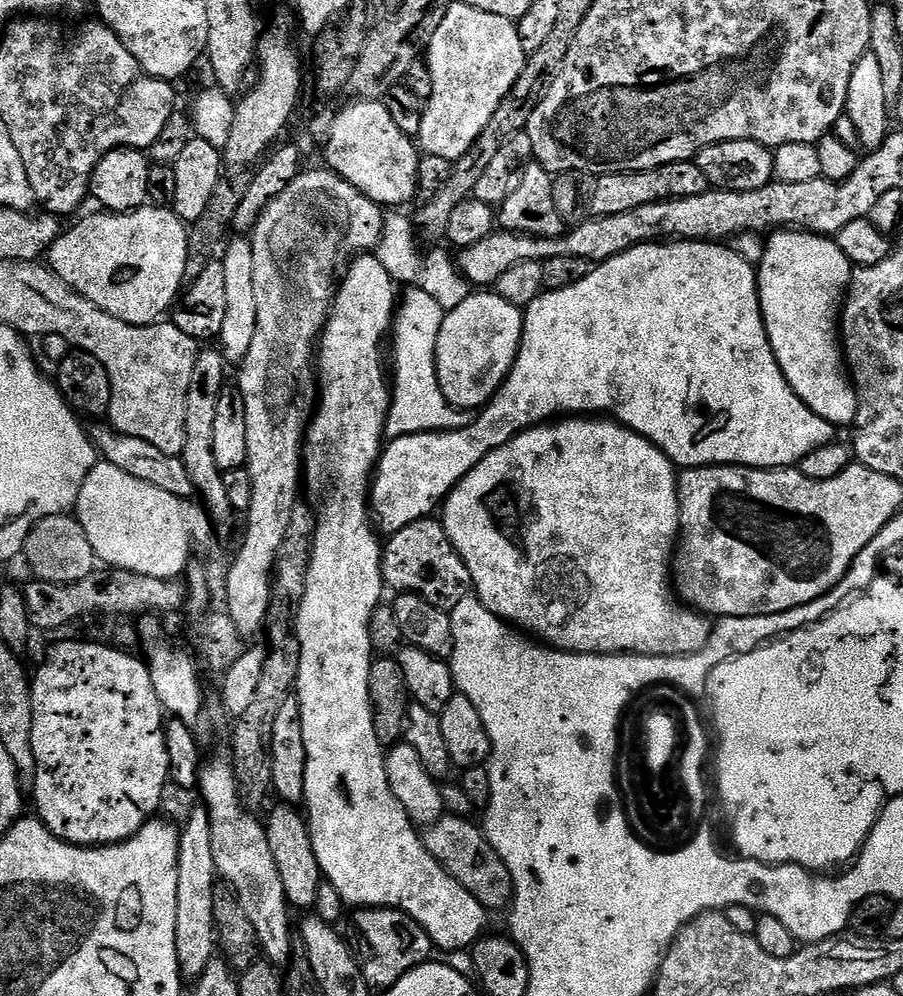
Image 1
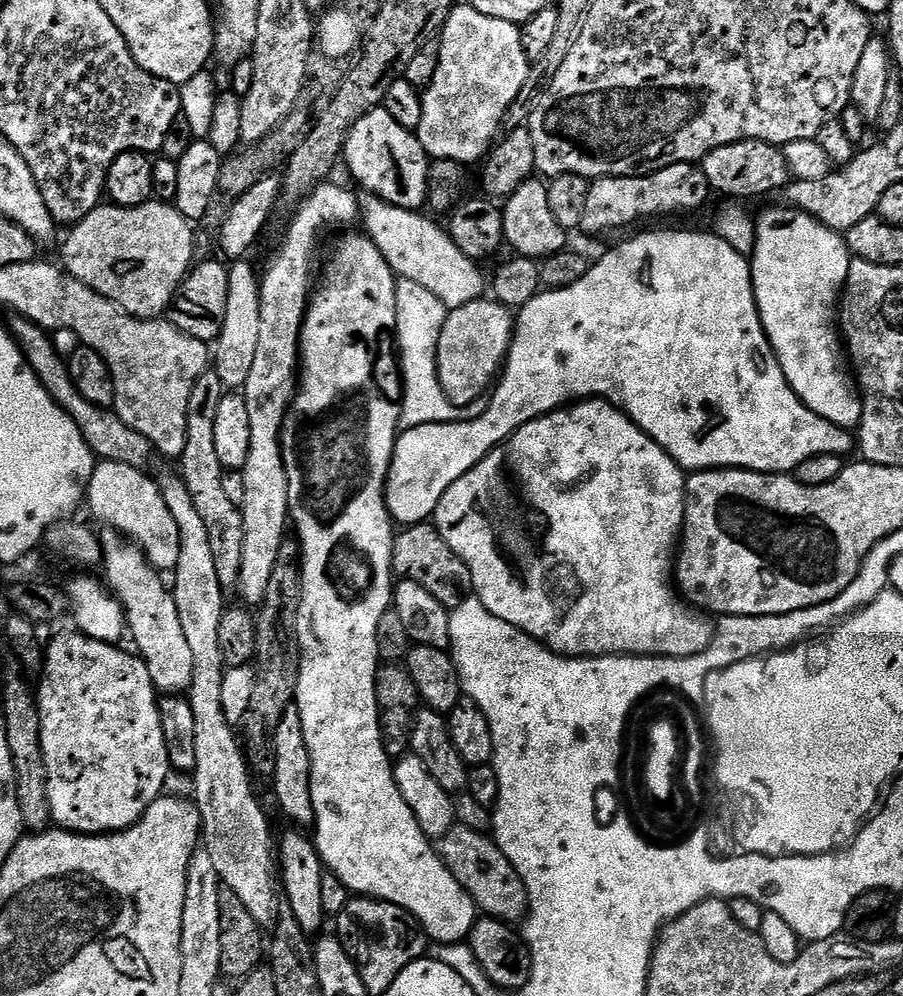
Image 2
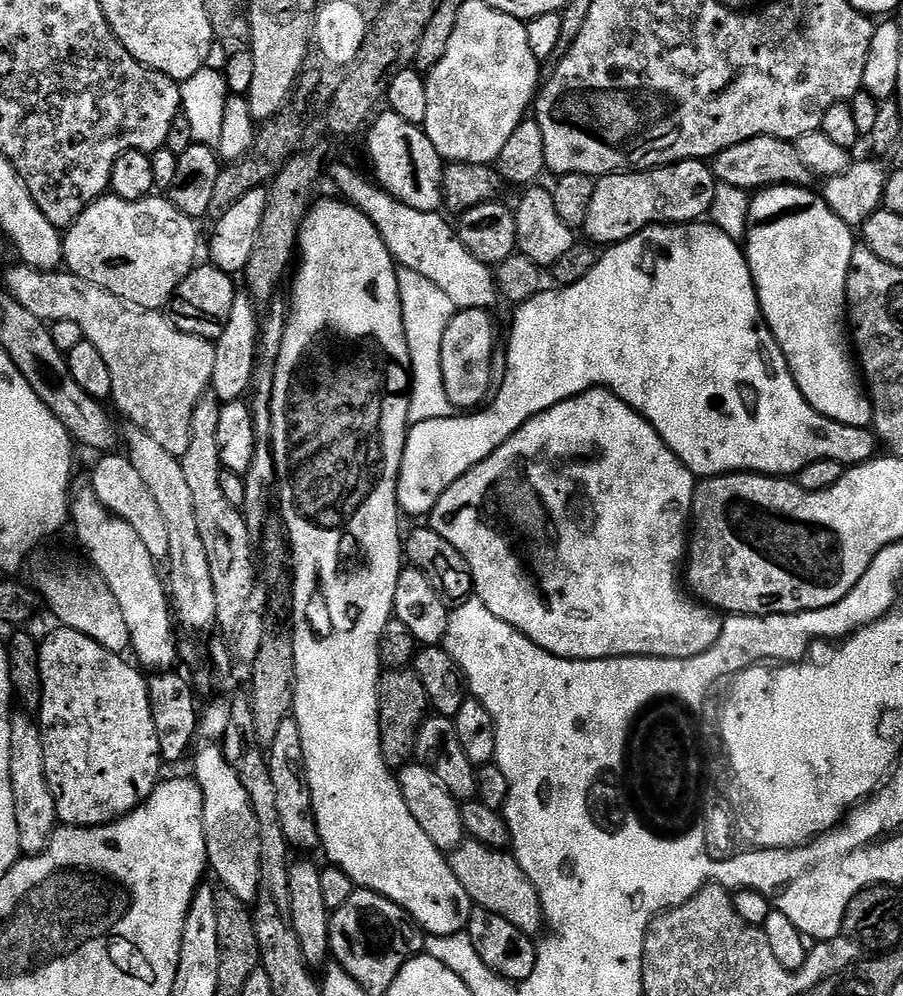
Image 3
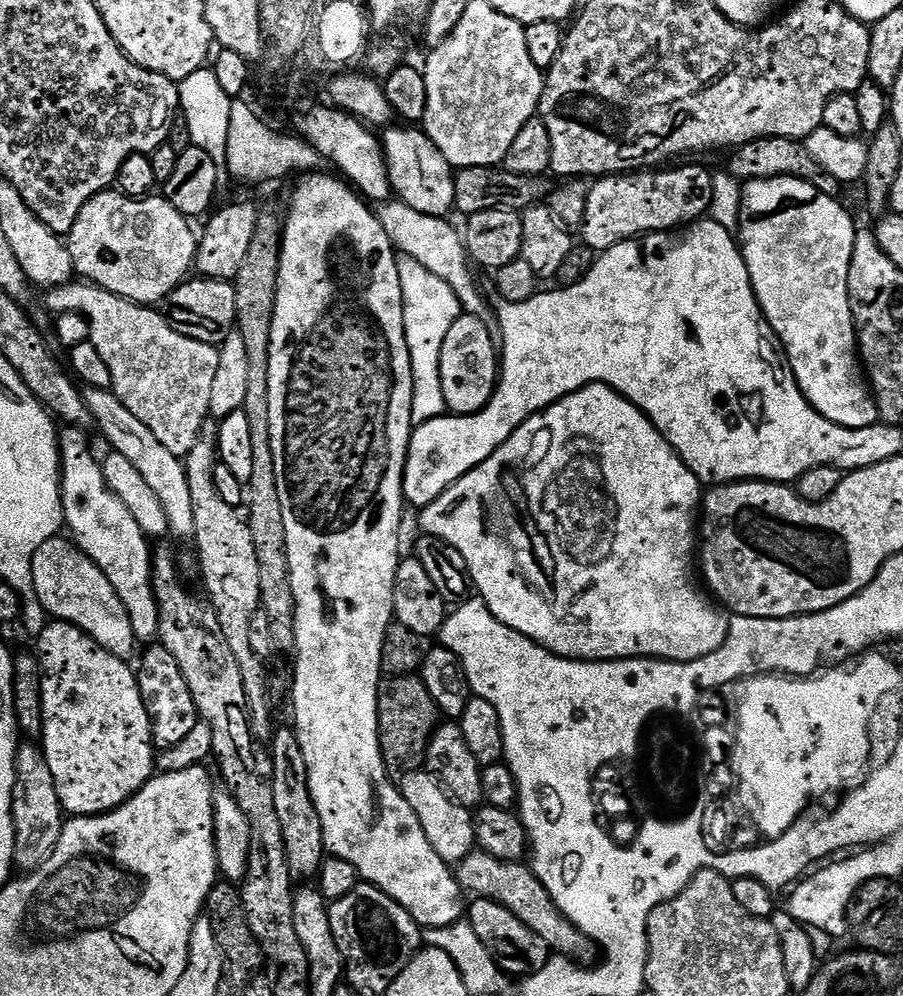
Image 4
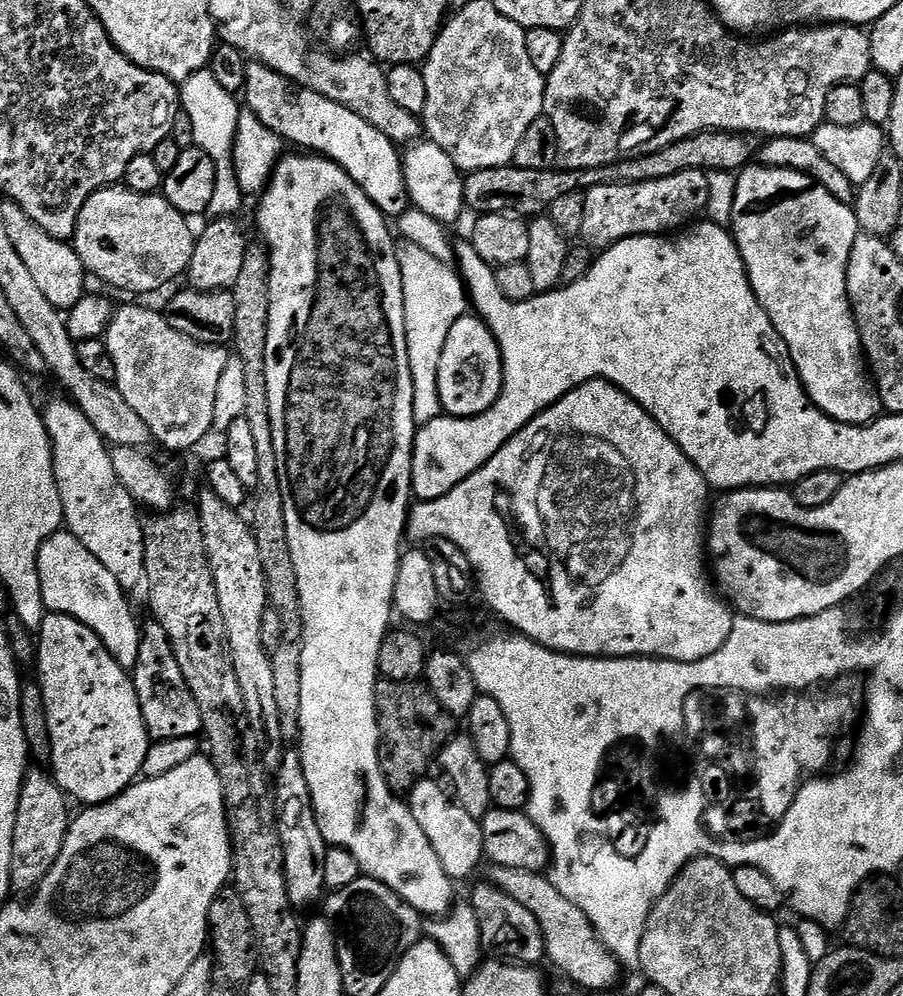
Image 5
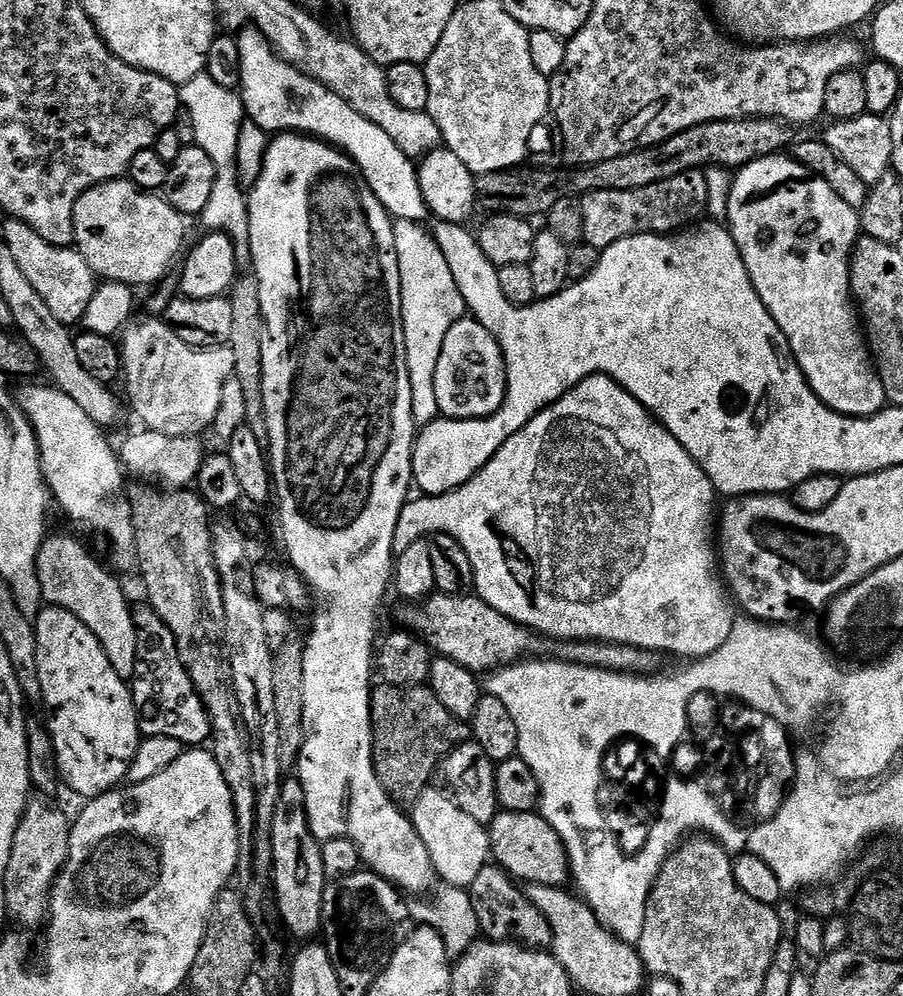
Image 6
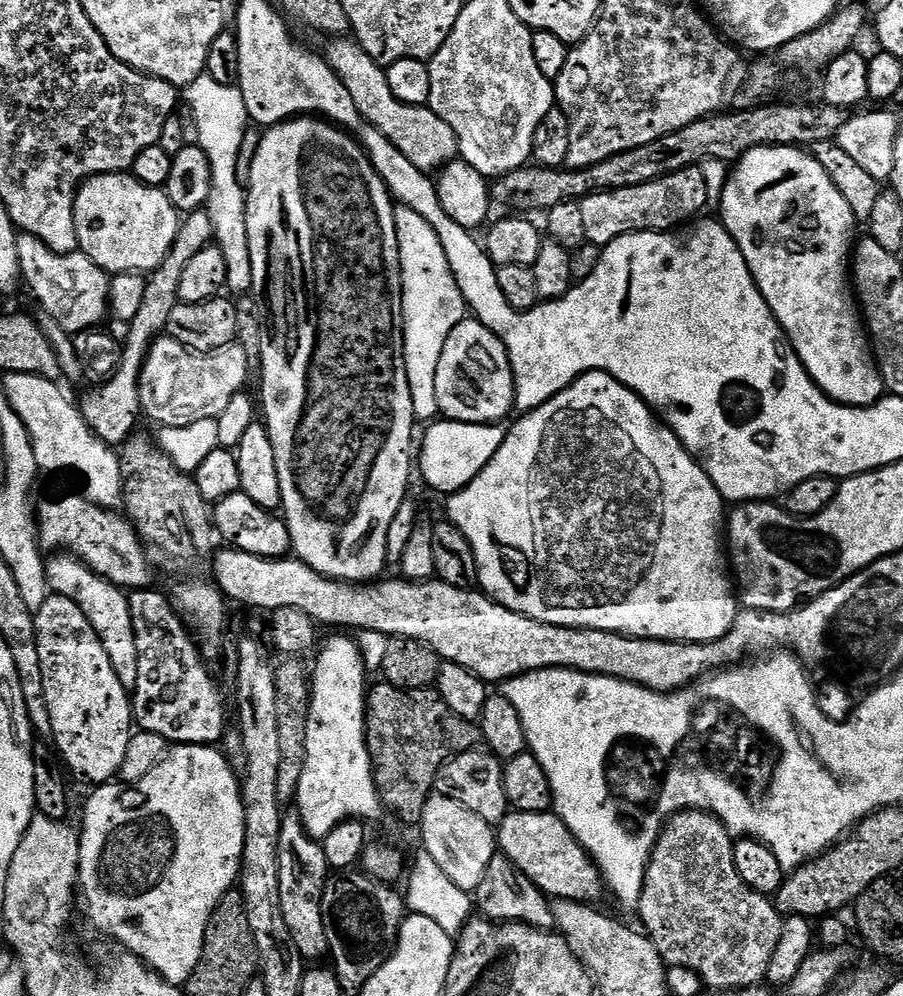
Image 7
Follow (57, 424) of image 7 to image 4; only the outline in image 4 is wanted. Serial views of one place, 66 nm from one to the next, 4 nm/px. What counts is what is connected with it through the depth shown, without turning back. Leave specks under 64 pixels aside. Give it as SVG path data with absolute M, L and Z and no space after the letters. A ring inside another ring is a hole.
M68 426L59 433L60 442L60 506L62 509L62 520L69 528L71 539L77 548L81 548L93 562L110 578L110 586L122 598L122 606L126 606L126 614L130 614L130 626L134 626L134 634L137 641L152 642L157 639L160 631L160 615L158 614L158 602L156 601L156 592L152 588L152 554L153 549L148 548L150 544L149 537L144 535L142 526L130 514L126 502L118 498L110 490L110 486L104 477L104 465L92 453L92 448L88 445L89 433L85 429L75 426Z

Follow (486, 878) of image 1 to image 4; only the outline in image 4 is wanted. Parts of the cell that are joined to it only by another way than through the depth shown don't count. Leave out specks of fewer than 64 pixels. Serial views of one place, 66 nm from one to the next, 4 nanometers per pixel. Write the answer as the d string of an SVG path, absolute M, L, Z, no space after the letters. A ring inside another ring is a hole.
M474 850L458 865L455 873L465 893L481 900L493 900L518 914L518 918L522 918L522 922L526 922L526 926L530 926L553 953L569 958L580 958L583 954L586 937L560 913L546 886L542 886L527 863L494 858L489 852Z

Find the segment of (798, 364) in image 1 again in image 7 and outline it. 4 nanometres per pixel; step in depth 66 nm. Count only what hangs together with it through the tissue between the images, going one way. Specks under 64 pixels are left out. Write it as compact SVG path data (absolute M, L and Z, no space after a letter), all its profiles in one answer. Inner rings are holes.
M800 146L750 150L741 160L735 161L734 167L728 173L728 181L725 183L725 188L721 194L718 216L724 225L724 229L734 238L734 242L742 250L750 274L756 279L758 290L766 298L766 302L775 314L778 323L783 326L784 333L788 335L788 341L792 343L792 348L798 354L800 361L804 363L804 369L808 371L815 384L831 400L835 400L837 404L844 404L847 408L868 408L872 404L877 404L886 392L884 379L880 377L880 370L876 366L876 357L868 339L866 325L857 301L854 299L853 289L850 287L849 260L850 253L854 248L852 231L858 228L858 221L854 218L849 204L846 203L846 198L842 198L842 194L838 194L838 186L834 186L834 182L830 182L830 174L826 174L826 170L822 170L822 166L813 158L811 151Z

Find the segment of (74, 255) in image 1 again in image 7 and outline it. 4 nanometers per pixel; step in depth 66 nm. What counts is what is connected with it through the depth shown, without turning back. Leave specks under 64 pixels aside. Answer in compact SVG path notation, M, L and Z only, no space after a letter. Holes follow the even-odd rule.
M110 172L106 176L91 176L88 180L81 184L76 191L76 201L74 202L74 226L78 230L78 242L80 243L79 251L89 256L103 272L109 274L151 274L164 261L166 254L170 250L170 246L174 246L174 238L180 229L181 213L176 211L176 207L170 202L167 192L146 186L142 182L138 182L136 177L131 174L121 174L118 172Z

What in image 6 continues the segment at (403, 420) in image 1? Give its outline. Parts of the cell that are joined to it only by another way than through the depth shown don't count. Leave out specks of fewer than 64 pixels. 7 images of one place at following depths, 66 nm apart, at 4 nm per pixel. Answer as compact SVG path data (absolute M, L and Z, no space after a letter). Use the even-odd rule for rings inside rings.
M396 220L394 230L394 246L398 254L398 270L400 271L400 289L402 290L402 326L406 338L406 366L410 370L410 394L414 422L418 426L433 424L441 415L438 406L438 394L434 394L434 370L438 370L438 358L442 354L442 342L446 342L446 334L450 334L450 326L465 319L468 307L458 290L458 282L454 282L454 274L450 274L450 262L446 262L446 254L438 246L435 237L414 220Z

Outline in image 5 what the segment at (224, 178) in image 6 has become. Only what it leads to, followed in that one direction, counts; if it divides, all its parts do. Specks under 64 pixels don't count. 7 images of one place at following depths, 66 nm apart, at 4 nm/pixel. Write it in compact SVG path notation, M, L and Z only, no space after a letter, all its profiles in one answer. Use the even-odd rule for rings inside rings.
M210 70L194 73L182 81L179 89L180 107L190 118L190 126L194 126L195 147L206 150L206 154L214 158L216 181L207 215L212 218L235 217L236 211L246 203L245 194L238 186L238 178L234 174L234 138L238 130L241 105L233 93L222 90L221 84L214 79L214 74Z

